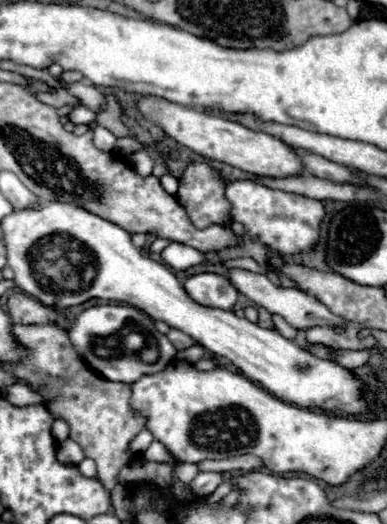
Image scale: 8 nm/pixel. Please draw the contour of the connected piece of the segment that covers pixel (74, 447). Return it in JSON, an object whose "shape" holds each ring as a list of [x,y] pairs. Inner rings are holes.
{"shape":[[[70,438],[66,442],[62,442],[62,444],[58,444],[58,454],[56,456],[58,456],[58,460],[62,464],[80,464],[84,460],[82,448]]]}

